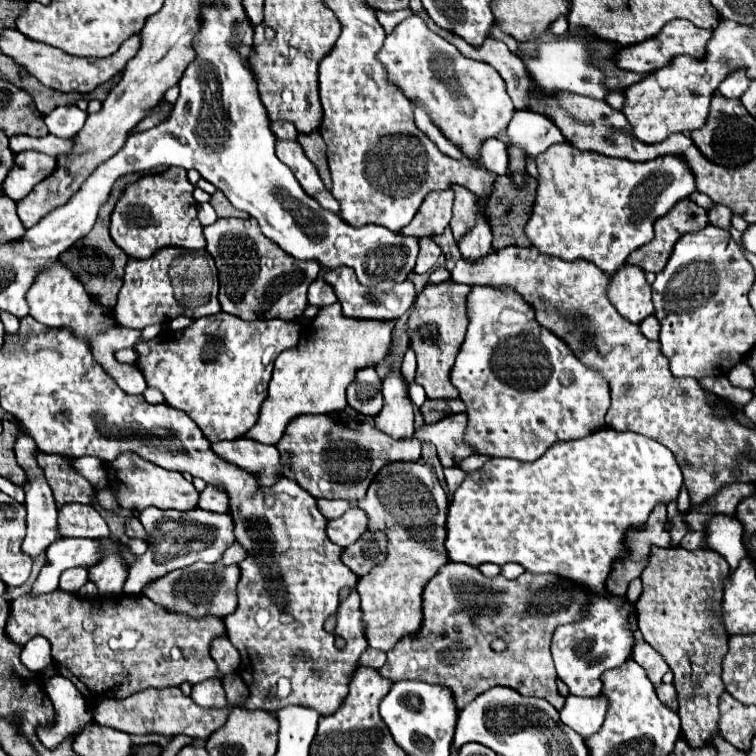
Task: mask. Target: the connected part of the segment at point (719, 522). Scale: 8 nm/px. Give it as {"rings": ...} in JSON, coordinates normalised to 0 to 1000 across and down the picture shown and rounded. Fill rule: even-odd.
{"rings":[[[946,681],[938,689],[938,724],[962,739],[962,745],[967,747],[967,758],[975,753],[980,739],[988,737],[980,710],[983,697],[972,684]]]}

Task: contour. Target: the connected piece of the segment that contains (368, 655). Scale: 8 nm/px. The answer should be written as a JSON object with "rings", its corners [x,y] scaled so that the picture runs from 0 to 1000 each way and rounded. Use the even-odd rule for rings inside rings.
{"rings":[[[485,858],[478,866],[478,880],[493,882],[493,885],[504,885],[504,880],[509,880],[509,864],[499,861],[499,858]]]}

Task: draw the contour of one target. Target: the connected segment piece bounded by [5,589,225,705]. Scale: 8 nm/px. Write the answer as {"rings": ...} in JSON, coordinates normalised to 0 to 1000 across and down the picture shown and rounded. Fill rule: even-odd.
{"rings":[[[81,779],[57,787],[54,792],[28,787],[15,795],[12,821],[7,827],[7,840],[22,853],[33,853],[46,840],[60,843],[67,851],[70,874],[99,896],[94,901],[112,919],[112,925],[120,927],[120,933],[131,933],[139,925],[165,925],[194,909],[234,909],[245,901],[258,906],[263,901],[290,896],[287,877],[276,866],[276,853],[282,843],[295,835],[298,827],[287,816],[276,813],[255,819],[245,811],[226,811],[192,787],[163,784],[155,790],[110,792]],[[123,798],[128,798],[131,806]],[[110,819],[126,821],[123,837],[110,832]],[[165,832],[176,832],[187,840],[181,853],[163,861],[144,858],[142,848],[157,843]],[[229,856],[237,856],[237,872],[229,872]]]}

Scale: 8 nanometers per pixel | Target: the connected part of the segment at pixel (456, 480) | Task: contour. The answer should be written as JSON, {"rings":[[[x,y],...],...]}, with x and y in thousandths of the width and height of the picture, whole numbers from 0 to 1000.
{"rings":[[[597,618],[597,620],[589,620],[589,636],[591,636],[591,644],[594,644],[594,649],[599,652],[610,639],[612,639],[612,634],[615,634],[615,623],[612,620],[607,620],[607,618]]]}

